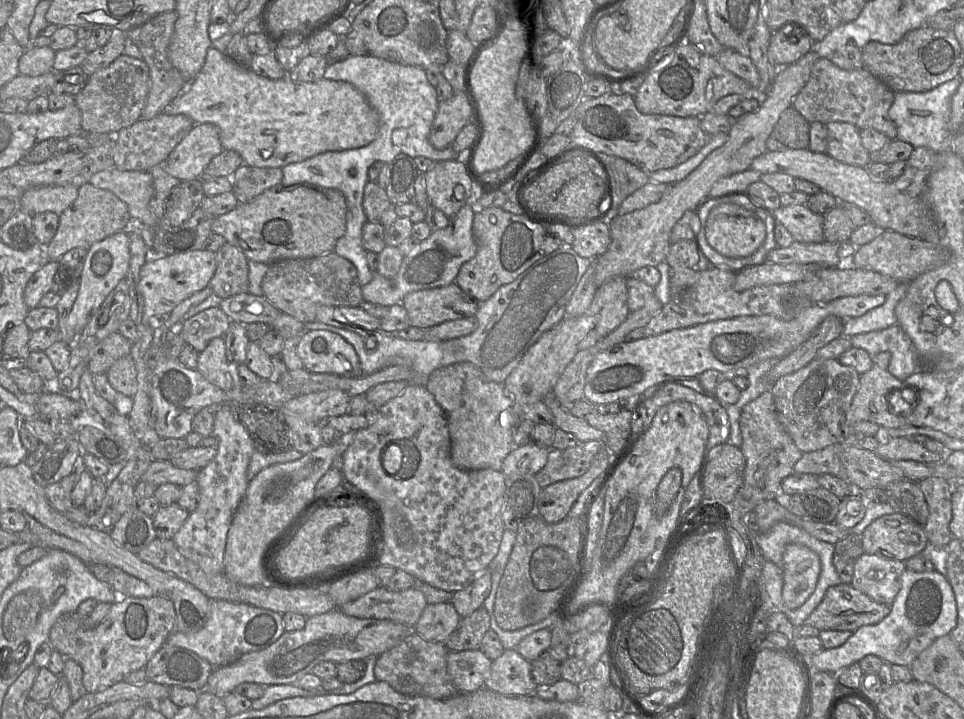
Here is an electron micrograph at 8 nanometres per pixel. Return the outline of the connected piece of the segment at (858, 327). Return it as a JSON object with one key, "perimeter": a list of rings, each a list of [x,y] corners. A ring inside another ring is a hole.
{"perimeter":[[[901,282],[894,291],[886,295],[883,305],[869,310],[862,316],[845,320],[842,334],[850,338],[856,334],[882,330],[897,324],[896,306],[906,295],[911,282]]]}

